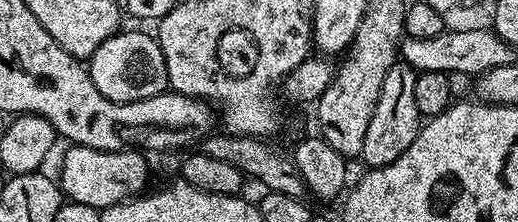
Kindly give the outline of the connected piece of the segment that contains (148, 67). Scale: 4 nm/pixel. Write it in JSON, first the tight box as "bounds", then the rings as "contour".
{"bounds":[87,31,169,104],"contour":[[[118,31],[95,50],[87,67],[96,89],[109,101],[118,101],[120,104],[155,97],[169,88],[166,59],[156,37],[151,34]]]}

